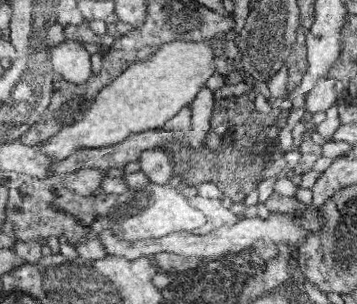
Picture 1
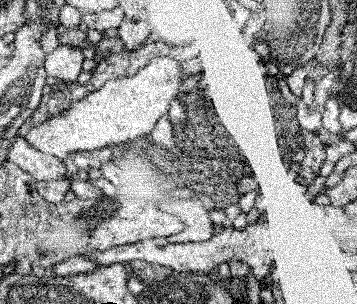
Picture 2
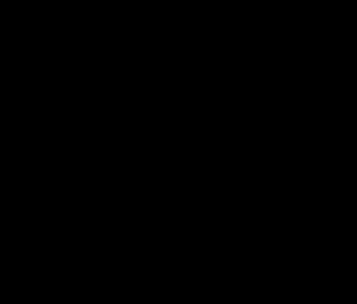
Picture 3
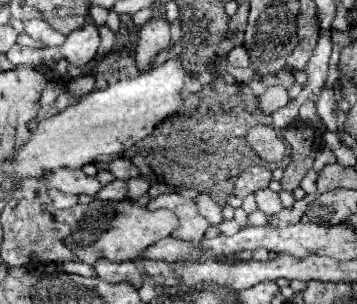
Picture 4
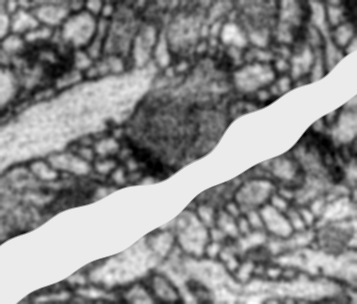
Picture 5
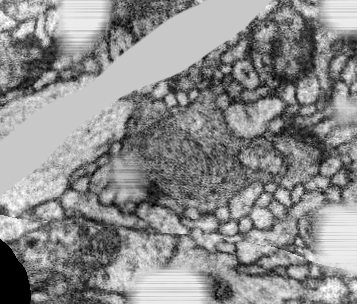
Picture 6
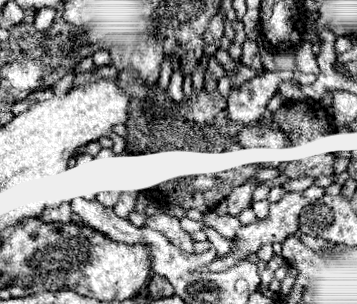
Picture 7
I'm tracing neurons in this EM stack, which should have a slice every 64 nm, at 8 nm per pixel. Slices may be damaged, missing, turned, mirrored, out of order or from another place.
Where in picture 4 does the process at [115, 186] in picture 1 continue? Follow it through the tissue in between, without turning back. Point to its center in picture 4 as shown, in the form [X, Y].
[117, 191]

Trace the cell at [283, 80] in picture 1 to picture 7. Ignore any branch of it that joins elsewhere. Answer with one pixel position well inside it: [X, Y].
[249, 103]

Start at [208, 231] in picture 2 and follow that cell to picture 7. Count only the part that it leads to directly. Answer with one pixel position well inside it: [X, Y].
[171, 228]

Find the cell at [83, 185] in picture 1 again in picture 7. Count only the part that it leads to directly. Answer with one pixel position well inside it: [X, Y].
[63, 214]

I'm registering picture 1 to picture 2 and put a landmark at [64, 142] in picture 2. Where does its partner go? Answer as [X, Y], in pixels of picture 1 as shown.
[74, 147]

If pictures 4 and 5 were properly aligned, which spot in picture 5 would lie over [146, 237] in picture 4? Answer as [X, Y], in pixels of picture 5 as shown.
[155, 254]

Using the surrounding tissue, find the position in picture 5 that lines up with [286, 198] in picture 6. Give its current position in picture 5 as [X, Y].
[302, 207]

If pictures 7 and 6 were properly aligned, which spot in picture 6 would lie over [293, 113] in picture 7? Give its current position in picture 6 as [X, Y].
[288, 138]

